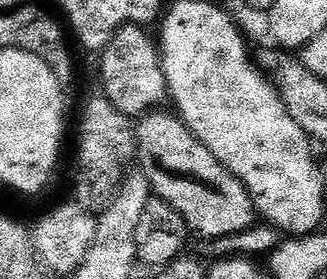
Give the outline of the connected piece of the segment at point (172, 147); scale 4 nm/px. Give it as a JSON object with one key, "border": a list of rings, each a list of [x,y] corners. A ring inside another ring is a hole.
{"border":[[[150,111],[139,116],[136,121],[136,161],[142,164],[141,176],[150,181],[153,196],[167,201],[172,208],[186,220],[187,230],[191,234],[199,233],[199,238],[223,237],[249,229],[256,221],[256,210],[246,188],[194,137],[194,132],[182,122],[181,117],[170,113]]]}

